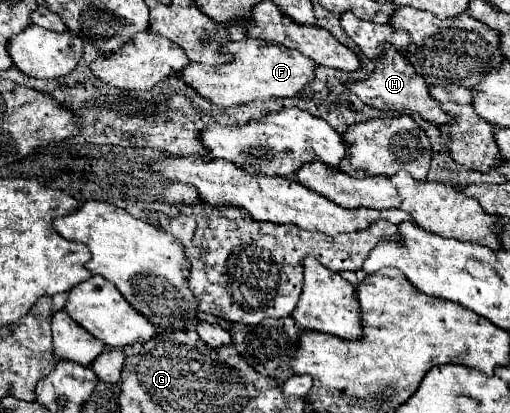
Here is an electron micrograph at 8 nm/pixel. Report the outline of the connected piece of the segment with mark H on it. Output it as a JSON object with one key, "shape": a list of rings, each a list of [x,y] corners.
{"shape":[[[386,44],[386,54],[382,58],[378,58],[376,72],[374,72],[372,78],[368,78],[364,82],[348,82],[346,86],[364,104],[368,104],[372,108],[378,108],[382,112],[388,112],[388,110],[394,110],[394,112],[414,112],[414,114],[420,114],[424,120],[430,120],[430,122],[436,122],[436,124],[452,124],[454,122],[454,118],[448,116],[440,108],[440,102],[436,102],[432,98],[430,84],[426,84],[426,80],[416,74],[412,64],[392,44]]]}

